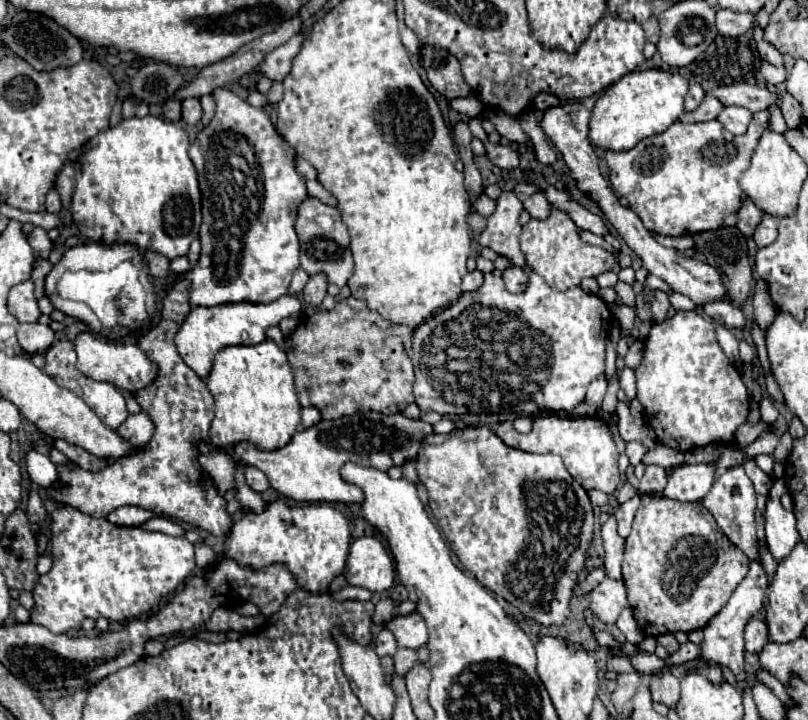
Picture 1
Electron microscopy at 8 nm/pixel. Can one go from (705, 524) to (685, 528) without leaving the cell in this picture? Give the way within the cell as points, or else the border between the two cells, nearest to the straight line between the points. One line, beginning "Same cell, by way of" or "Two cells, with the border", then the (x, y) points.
Same cell, by way of (694, 521)

